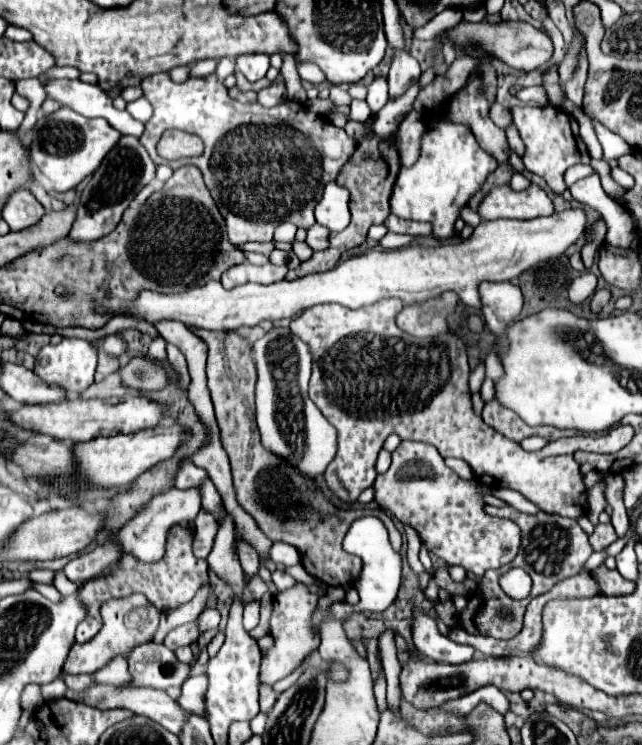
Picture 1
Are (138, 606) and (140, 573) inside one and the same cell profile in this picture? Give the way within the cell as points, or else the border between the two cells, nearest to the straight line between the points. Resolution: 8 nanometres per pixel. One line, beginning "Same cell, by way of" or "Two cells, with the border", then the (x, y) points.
Two cells, with the border (94, 638), (103, 626), (101, 607), (108, 600), (142, 593), (150, 601), (150, 604), (155, 606), (161, 613)

